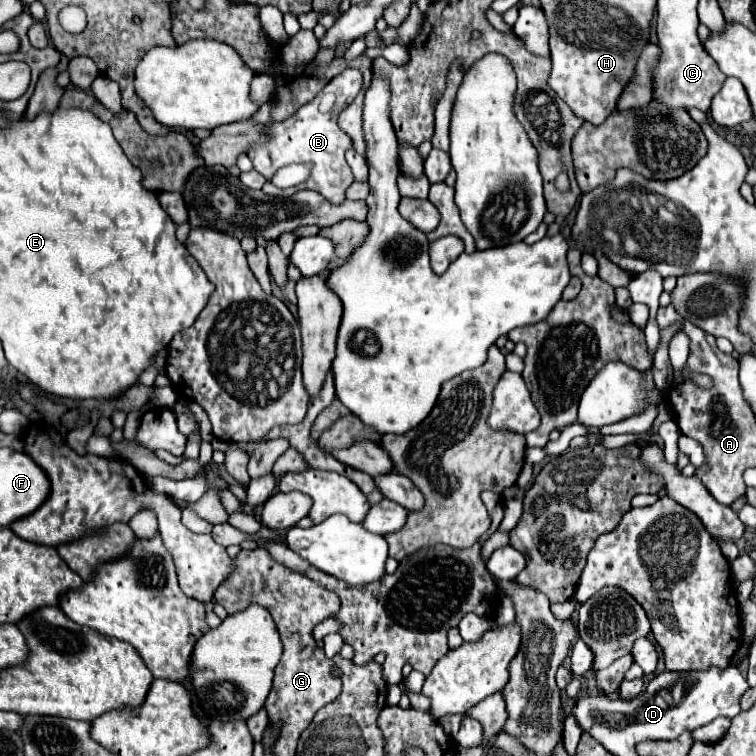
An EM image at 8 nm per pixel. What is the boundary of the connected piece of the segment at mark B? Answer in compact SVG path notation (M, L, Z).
M346 69L340 75L336 75L316 97L314 101L306 103L302 109L298 109L290 119L278 121L278 123L270 123L268 131L270 131L270 141L262 143L262 145L254 145L248 153L248 157L254 163L254 169L264 175L266 185L262 187L264 193L268 195L280 195L280 197L288 197L292 193L296 193L298 189L278 189L272 185L272 177L280 167L292 165L292 163L312 163L310 169L310 177L308 177L308 189L318 191L322 197L326 197L330 203L338 205L344 201L344 191L352 185L354 177L352 171L344 159L346 151L352 149L352 139L338 127L336 119L338 115L354 101L354 97L358 95L358 91L362 89L362 73L358 73L356 69Z

